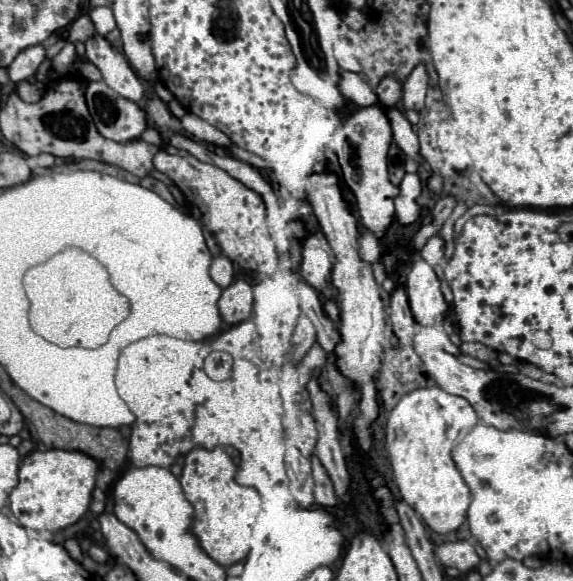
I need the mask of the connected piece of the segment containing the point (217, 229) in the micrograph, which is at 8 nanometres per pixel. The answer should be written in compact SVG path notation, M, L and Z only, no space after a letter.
M159 151L153 157L153 167L165 173L167 177L171 177L173 183L183 191L191 215L215 235L223 255L227 255L233 263L249 271L267 273L267 275L277 271L279 257L273 245L273 237L267 229L265 201L259 193L245 187L241 181L233 179L223 169L209 163L201 163L191 155L181 157L181 155L169 155L167 151Z

